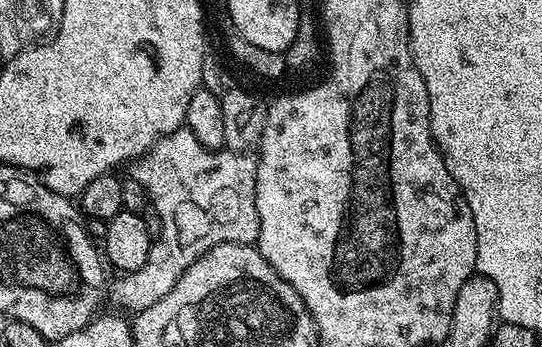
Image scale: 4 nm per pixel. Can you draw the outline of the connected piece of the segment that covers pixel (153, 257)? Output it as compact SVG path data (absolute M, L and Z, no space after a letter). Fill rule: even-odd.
M182 127L166 133L154 140L153 145L131 165L131 176L143 183L143 191L147 191L150 206L157 208L157 217L161 220L160 237L154 240L151 251L147 255L147 263L139 267L139 271L118 276L118 281L111 285L111 301L121 311L136 315L147 307L159 303L175 283L207 251L219 247L223 243L239 243L247 245L256 242L259 235L259 211L255 203L257 194L257 163L249 153L235 153L224 147L208 149L195 139L188 127Z

